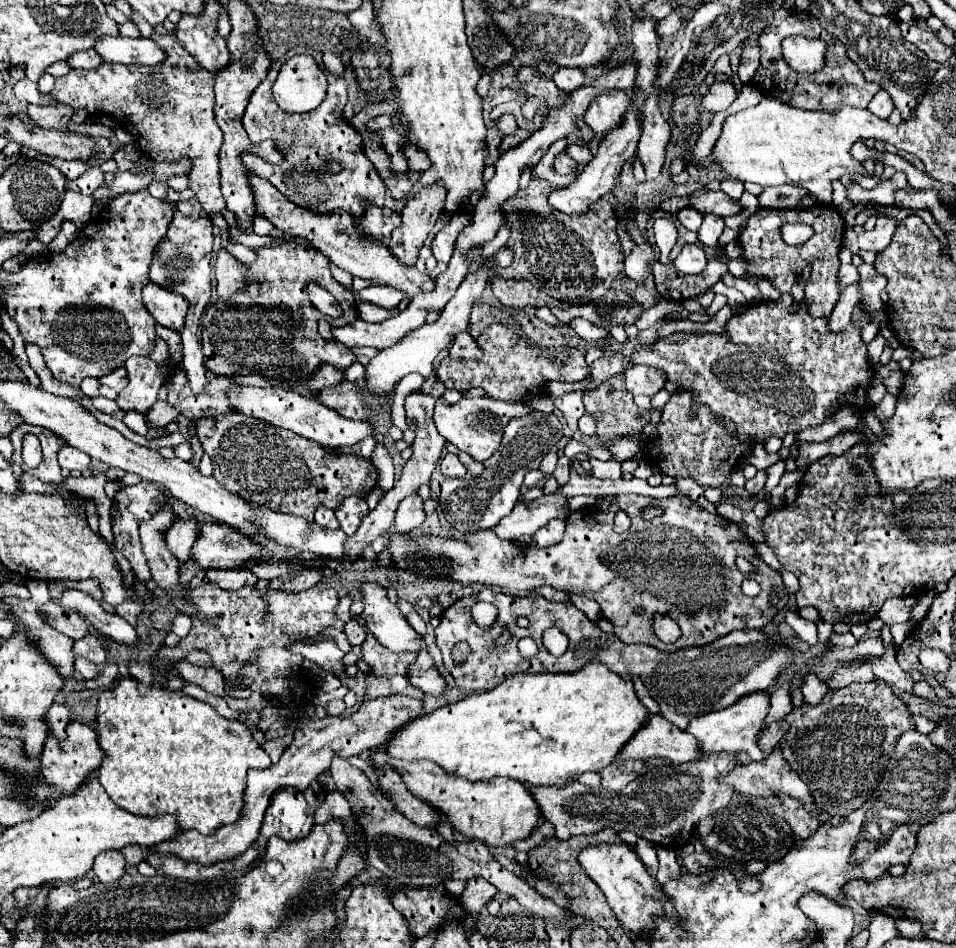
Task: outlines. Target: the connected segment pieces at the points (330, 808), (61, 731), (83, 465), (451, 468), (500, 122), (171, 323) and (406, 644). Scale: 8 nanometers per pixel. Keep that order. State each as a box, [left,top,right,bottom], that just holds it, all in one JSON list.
[[315,789,351,825],[45,705,69,739],[59,445,91,473],[439,453,467,477],[497,115,517,137],[143,281,189,329],[361,581,425,653]]

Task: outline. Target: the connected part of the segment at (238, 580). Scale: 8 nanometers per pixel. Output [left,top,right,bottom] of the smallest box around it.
[207,569,257,591]

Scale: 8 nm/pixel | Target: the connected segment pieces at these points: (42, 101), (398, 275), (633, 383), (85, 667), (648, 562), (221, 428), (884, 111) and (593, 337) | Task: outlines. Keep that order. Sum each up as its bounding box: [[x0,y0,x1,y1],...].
[[13,79,57,105],[251,175,435,299],[623,365,665,397],[75,657,97,679],[389,495,787,651],[193,411,377,521],[867,89,895,119],[571,319,607,343]]

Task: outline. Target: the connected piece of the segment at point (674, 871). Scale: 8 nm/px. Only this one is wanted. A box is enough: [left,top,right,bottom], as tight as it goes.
[657,847,681,885]

